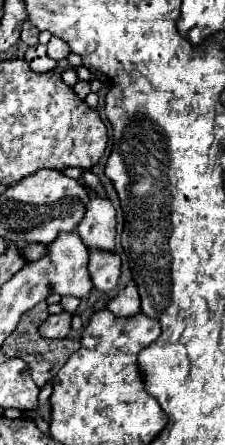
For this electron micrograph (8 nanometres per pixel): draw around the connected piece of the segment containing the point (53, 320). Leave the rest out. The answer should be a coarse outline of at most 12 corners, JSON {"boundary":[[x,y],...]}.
{"boundary":[[62,311],[40,325],[42,337],[66,337],[72,315]]}

